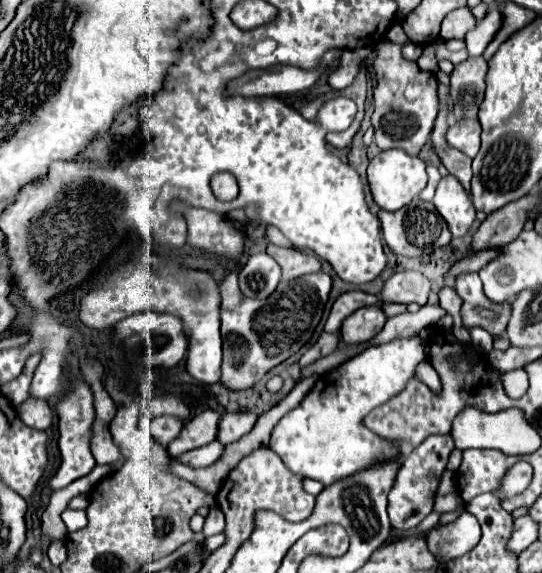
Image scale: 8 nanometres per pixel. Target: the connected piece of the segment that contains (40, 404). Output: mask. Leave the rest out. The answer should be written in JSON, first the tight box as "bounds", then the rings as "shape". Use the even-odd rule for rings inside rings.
{"bounds":[16,399,52,431],"shape":[[[28,399],[16,409],[16,413],[22,419],[22,423],[32,429],[44,431],[52,423],[52,409],[44,399]]]}

